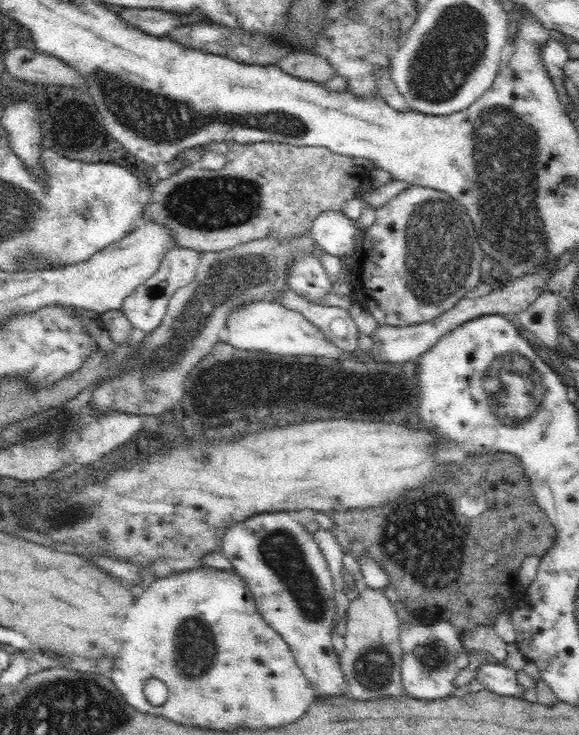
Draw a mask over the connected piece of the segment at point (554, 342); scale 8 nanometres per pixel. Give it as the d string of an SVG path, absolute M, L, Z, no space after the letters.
M550 288L531 305L530 309L518 314L521 328L532 332L538 340L542 340L549 348L559 346L560 318L559 302L562 300L560 289Z

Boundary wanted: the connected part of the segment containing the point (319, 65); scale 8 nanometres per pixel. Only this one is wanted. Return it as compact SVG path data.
M296 51L284 56L276 63L277 67L298 80L323 85L333 77L331 68L320 58L310 56L306 51Z

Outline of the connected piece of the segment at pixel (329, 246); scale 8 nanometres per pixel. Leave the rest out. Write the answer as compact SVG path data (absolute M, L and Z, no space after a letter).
M327 212L316 218L309 233L312 245L322 253L342 256L354 252L354 232L357 226L342 212Z

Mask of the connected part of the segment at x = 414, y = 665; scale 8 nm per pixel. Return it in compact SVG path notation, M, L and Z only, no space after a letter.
M446 620L432 628L424 626L402 626L400 639L404 642L404 659L401 665L400 685L403 694L417 699L439 699L457 693L453 681L458 668L455 662L457 651L461 651L457 637L458 629Z

